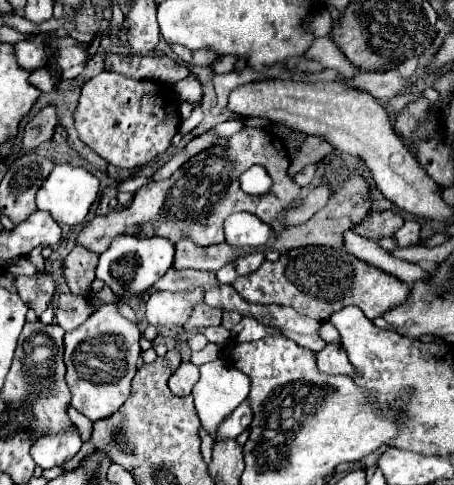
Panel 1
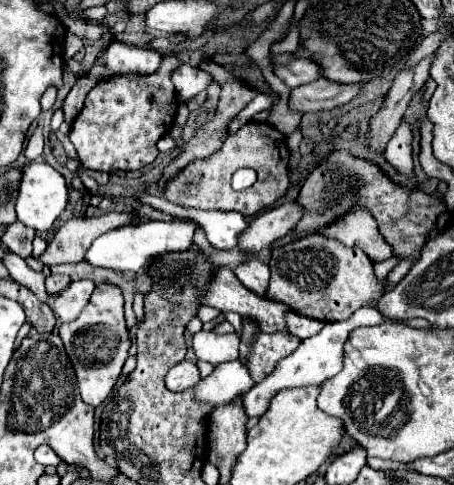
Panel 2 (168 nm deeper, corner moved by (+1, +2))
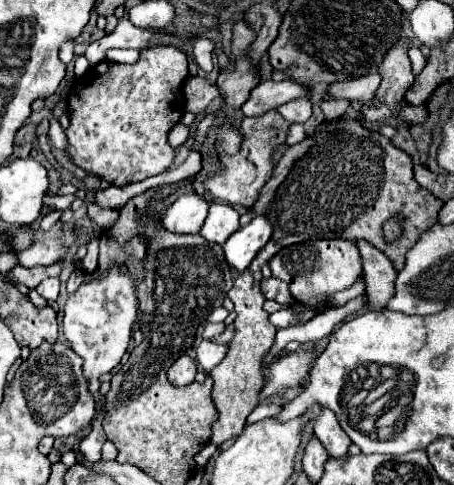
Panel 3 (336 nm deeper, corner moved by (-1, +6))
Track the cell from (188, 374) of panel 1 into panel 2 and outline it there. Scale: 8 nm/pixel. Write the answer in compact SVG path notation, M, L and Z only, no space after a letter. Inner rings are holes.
M183 360L183 362L175 364L175 366L167 372L165 382L167 382L167 388L169 388L171 392L181 392L181 390L187 390L187 388L195 386L195 384L199 382L199 378L201 378L201 376L199 376L197 366L195 366L193 362L189 362L189 360Z

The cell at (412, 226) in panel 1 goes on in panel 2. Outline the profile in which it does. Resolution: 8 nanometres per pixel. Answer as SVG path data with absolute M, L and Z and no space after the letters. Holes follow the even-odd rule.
M403 118L385 149L385 157L400 173L409 176L414 169L411 125Z

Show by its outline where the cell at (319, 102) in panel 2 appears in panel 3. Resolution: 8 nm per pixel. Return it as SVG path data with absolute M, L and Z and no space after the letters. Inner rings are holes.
M283 80L283 82L261 82L253 92L251 98L243 104L241 112L245 116L259 116L269 112L271 108L277 108L293 98L307 96L307 86L301 86L293 80Z

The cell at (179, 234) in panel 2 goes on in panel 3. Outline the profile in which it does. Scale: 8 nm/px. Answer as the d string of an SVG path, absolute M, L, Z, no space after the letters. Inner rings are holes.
M187 192L167 208L163 226L175 234L197 234L207 218L207 210L209 202L203 196L197 192Z

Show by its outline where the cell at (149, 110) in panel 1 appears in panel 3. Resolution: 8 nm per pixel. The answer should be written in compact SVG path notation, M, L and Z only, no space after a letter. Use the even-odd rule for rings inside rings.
M151 46L151 48L143 48L141 54L139 54L139 60L135 64L117 64L117 62L99 62L95 68L89 68L79 80L75 80L73 88L71 88L71 96L67 96L67 112L69 112L69 126L65 130L65 136L67 136L67 142L69 142L69 148L67 148L67 156L69 160L83 168L85 172L113 184L113 186L127 186L127 184L133 184L133 182L141 182L149 176L155 176L155 174L161 174L165 172L171 164L173 164L173 158L175 158L175 148L169 146L167 142L167 134L169 130L181 120L181 116L185 114L183 110L183 84L185 84L185 78L187 78L187 56L177 50L175 46Z

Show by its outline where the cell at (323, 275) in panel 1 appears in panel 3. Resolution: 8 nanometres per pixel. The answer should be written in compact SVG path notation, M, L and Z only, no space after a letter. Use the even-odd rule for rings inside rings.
M343 238L305 242L305 244L283 248L279 254L271 258L269 266L271 266L273 278L287 282L293 298L301 304L315 304L317 296L321 294L333 294L333 292L349 288L351 284L357 282L357 278L363 272L357 246Z

